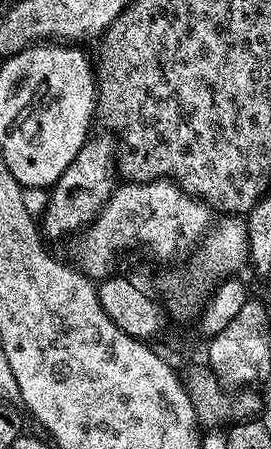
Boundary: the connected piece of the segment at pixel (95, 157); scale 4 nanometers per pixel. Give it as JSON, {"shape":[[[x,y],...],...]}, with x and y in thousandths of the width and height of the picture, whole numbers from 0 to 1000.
{"shape":[[[325,305],[299,339],[284,339],[269,365],[255,365],[255,374],[240,374],[240,383],[225,383],[203,412],[185,416],[173,434],[173,461],[159,465],[151,479],[151,521],[162,532],[232,530],[244,521],[288,523],[306,506],[347,490],[365,465],[395,452],[402,437],[424,425],[432,325],[406,305],[395,307]]]}

